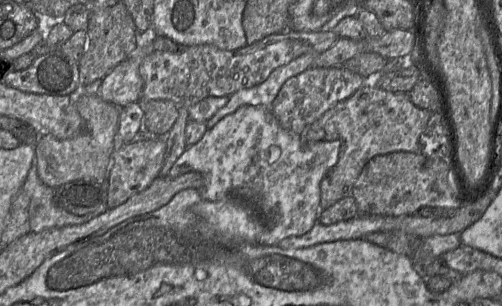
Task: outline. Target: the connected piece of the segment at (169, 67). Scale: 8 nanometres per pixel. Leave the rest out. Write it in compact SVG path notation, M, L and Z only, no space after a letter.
M334 30L329 31L284 31L271 34L253 44L237 50L222 50L213 45L196 45L177 52L152 51L141 63L143 79L141 100L170 100L180 108L189 108L207 97L230 97L233 93L263 83L278 67L283 66L307 53L322 53L338 40Z

